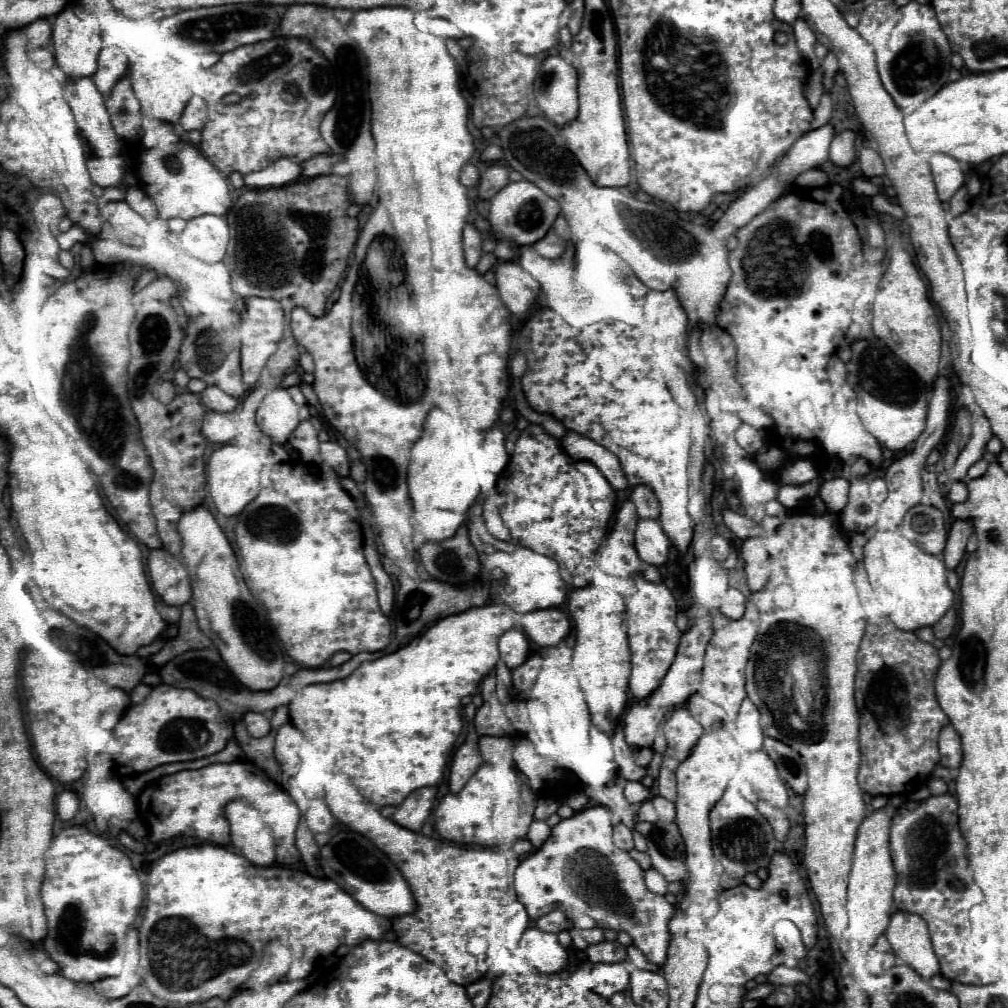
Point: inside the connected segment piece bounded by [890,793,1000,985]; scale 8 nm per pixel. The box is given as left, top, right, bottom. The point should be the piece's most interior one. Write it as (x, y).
(934, 881)

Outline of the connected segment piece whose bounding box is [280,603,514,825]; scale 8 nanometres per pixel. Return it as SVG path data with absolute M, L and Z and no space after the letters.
M490 603L490 605L482 605L482 607L472 607L472 609L468 609L468 611L464 611L464 613L458 613L458 615L448 615L446 619L440 619L438 623L434 623L426 633L422 633L420 637L416 637L416 639L412 639L408 645L404 645L404 647L400 647L398 651L394 651L394 653L386 653L386 655L382 655L382 657L378 657L376 661L364 661L350 677L346 677L346 679L340 679L340 681L332 681L332 683L316 683L316 685L308 685L308 687L304 687L304 689L300 689L300 691L296 691L294 693L294 699L292 699L292 703L290 703L290 714L286 715L286 722L283 725L292 725L294 729L298 729L300 731L300 747L298 747L298 763L290 763L290 767L292 767L292 771L290 771L290 777L286 779L284 777L284 769L281 767L282 771L282 786L284 790L291 795L292 799L296 801L299 806L298 808L301 811L300 821L304 821L304 825L306 825L306 819L304 819L304 815L306 815L306 811L308 811L308 807L310 807L310 803L312 801L324 801L326 803L326 795L328 795L328 789L332 787L332 781L336 781L336 775L338 773L344 773L344 775L348 775L350 777L350 781L356 785L356 789L370 801L370 803L374 803L374 805L378 805L378 807L384 807L384 805L400 805L404 799L406 799L406 795L408 793L412 793L414 789L420 789L420 787L428 787L428 785L436 785L440 779L442 779L442 775L444 775L444 767L446 767L446 761L448 761L448 757L450 757L450 751L452 751L452 747L454 747L454 743L456 743L456 739L458 739L458 735L460 735L460 731L462 731L462 715L460 715L460 707L462 707L462 697L464 695L472 695L476 689L478 689L478 685L482 683L482 677L486 677L486 675L490 675L490 671L496 667L496 663L498 663L498 657L500 657L500 653L498 653L498 637L504 633L504 631L508 631L508 629L512 629L514 627L514 613L512 613L512 609L508 609L506 605L496 605L496 603Z

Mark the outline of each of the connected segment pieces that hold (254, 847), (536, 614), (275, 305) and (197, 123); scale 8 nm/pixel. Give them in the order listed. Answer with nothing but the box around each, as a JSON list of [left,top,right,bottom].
[[226,799,276,867],[520,609,570,647],[240,297,284,387],[180,99,206,131]]

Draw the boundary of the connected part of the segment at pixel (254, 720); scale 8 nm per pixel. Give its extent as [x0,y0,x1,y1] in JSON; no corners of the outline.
[244,713,270,737]

